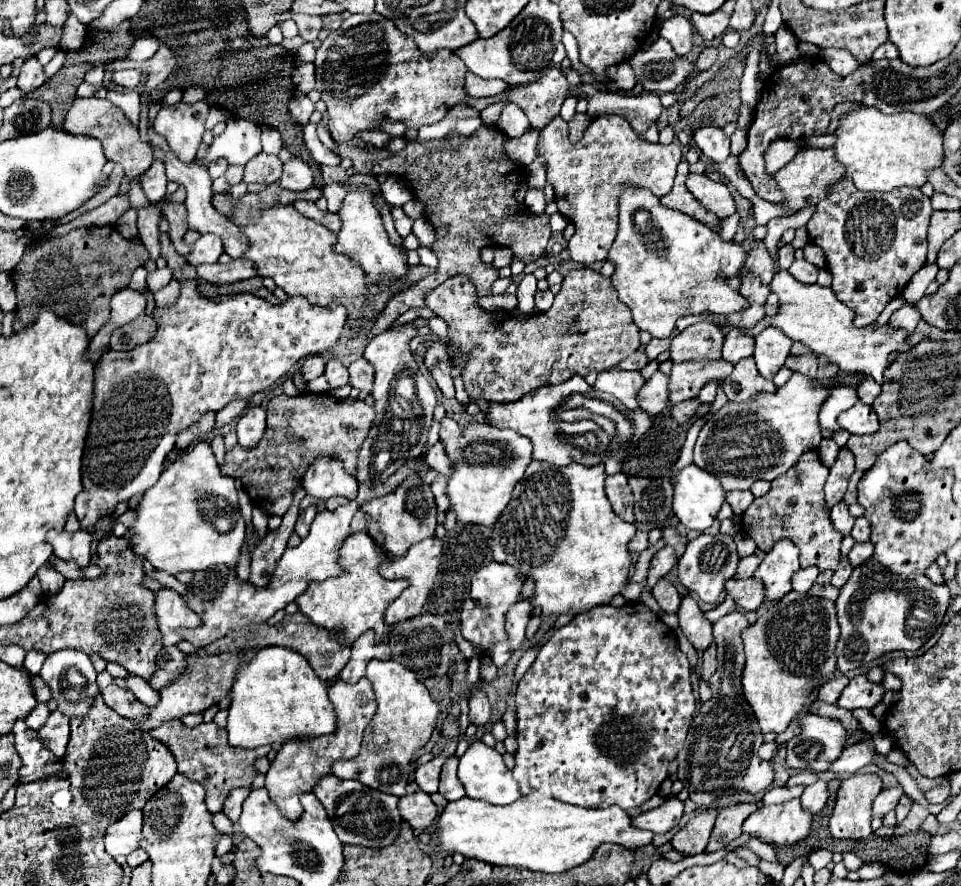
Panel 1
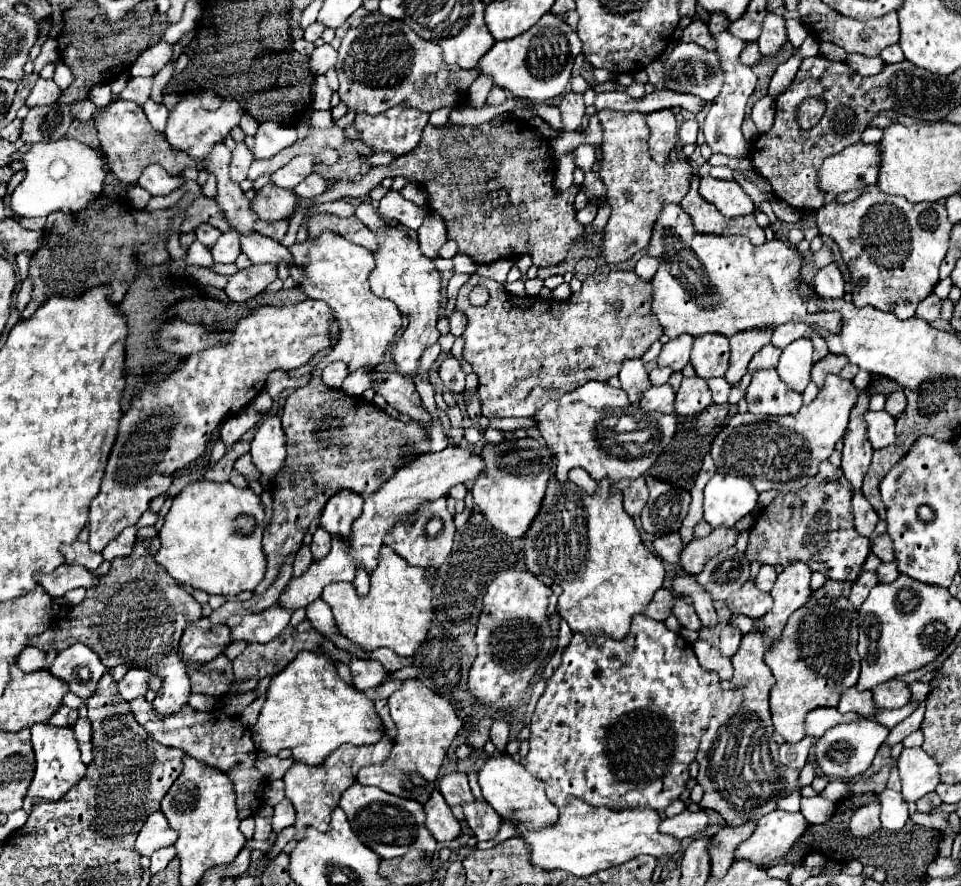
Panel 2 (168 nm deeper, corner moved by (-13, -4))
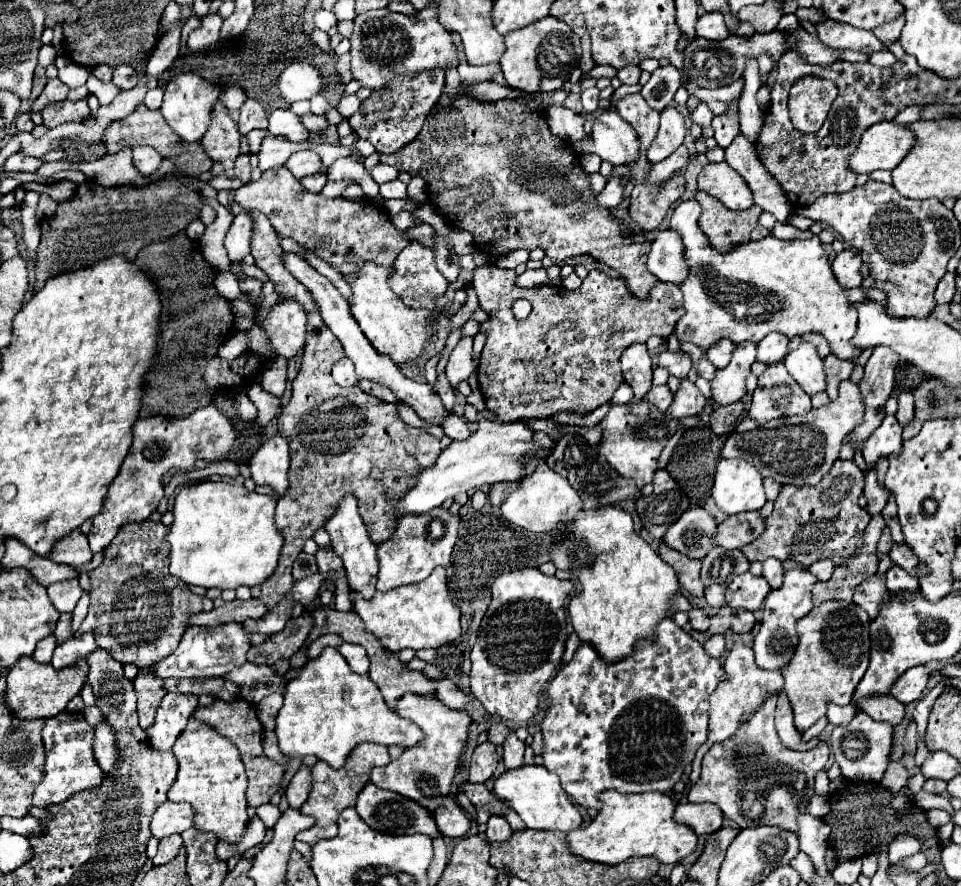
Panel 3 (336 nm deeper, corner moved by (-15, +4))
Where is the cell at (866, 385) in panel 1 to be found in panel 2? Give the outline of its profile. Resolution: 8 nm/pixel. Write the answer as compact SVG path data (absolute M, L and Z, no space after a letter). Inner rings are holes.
M894 391L894 393L886 395L886 407L884 407L884 409L886 409L892 417L900 415L900 411L904 411L904 407L906 407L906 397L904 397L902 391Z

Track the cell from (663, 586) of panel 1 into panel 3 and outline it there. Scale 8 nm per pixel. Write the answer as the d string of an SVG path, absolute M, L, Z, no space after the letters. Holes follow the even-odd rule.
M694 607L694 609L690 611L690 625L692 625L694 631L708 631L710 619L708 619L708 615L706 615L702 609Z

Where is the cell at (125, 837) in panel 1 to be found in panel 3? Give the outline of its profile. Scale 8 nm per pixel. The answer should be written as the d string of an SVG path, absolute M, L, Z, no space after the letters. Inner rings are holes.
M166 801L160 805L152 819L152 835L156 839L164 839L172 833L182 833L194 825L196 811L188 803L172 803Z

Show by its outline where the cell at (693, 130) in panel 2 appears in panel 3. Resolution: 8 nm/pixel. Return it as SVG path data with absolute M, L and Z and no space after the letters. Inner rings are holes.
M700 103L700 105L692 111L692 121L698 123L700 127L708 127L708 125L712 123L712 117L714 117L714 113L708 109L706 103Z

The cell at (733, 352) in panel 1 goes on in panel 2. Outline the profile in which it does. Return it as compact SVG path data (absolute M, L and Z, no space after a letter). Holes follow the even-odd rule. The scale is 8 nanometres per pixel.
M772 343L764 345L764 347L752 357L752 361L750 361L750 365L748 365L748 371L752 373L752 371L756 371L756 369L770 369L770 367L776 367L780 353L782 353L782 351L780 351L778 347L774 347Z

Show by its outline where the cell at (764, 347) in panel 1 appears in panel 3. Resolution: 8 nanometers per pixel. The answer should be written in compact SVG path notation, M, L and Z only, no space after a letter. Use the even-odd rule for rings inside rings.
M800 343L796 351L792 351L784 365L788 373L796 379L796 383L812 397L820 391L826 391L826 371L824 363L816 353L816 347L810 343Z

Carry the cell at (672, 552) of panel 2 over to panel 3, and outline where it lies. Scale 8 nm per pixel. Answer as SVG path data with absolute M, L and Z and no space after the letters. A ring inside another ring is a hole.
M690 507L688 511L684 511L680 515L680 519L668 529L668 533L664 535L664 543L684 555L688 555L690 559L704 559L706 553L716 545L714 537L716 537L716 529L718 523L714 519L714 515L710 515L704 507Z

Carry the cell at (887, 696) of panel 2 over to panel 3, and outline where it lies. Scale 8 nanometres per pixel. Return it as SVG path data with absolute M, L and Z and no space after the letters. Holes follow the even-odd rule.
M918 665L918 667L912 667L908 669L900 679L898 683L894 683L890 695L896 697L900 703L908 705L912 701L918 701L922 697L922 691L926 689L928 685L928 679L930 679L930 671L924 667L924 665Z

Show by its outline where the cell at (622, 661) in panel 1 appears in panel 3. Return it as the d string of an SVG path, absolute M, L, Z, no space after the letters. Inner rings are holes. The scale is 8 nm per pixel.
M664 619L662 623L658 623L656 627L656 633L658 637L654 641L642 641L638 647L636 647L636 653L630 655L630 659L622 659L618 663L604 663L596 651L588 645L588 643L582 643L572 661L562 667L558 671L558 675L550 681L548 685L548 711L546 711L546 717L542 721L542 735L544 735L544 753L542 753L542 759L544 759L544 767L550 771L550 773L556 773L560 777L560 783L562 783L562 789L572 797L574 803L586 807L586 809L600 809L600 801L598 801L598 795L602 791L608 791L608 789L616 789L620 793L644 793L644 791L670 791L674 787L674 783L682 777L686 765L692 763L698 747L706 741L706 735L708 735L708 697L710 693L716 689L720 677L722 677L722 665L718 659L712 659L706 655L704 647L692 639L686 631L682 631L672 619Z

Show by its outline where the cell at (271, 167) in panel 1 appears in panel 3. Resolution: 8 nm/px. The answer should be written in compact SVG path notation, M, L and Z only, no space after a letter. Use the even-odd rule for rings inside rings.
M298 151L286 161L286 167L296 179L302 179L306 175L318 173L322 169L322 159L316 151Z

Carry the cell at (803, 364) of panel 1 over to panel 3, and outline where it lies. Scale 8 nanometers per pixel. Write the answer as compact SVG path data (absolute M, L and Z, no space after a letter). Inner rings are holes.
M828 355L824 359L824 367L826 367L826 375L828 375L828 397L830 401L834 401L838 397L838 385L846 379L850 379L854 363L852 361L842 361L836 355Z

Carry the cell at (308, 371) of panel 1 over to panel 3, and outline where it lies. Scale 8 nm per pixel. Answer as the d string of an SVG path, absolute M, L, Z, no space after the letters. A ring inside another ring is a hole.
M348 357L340 359L340 363L334 365L332 377L334 377L334 381L336 381L340 387L350 387L350 385L356 385L356 383L360 381L360 377L358 377L356 371L354 371L354 363L352 363Z

